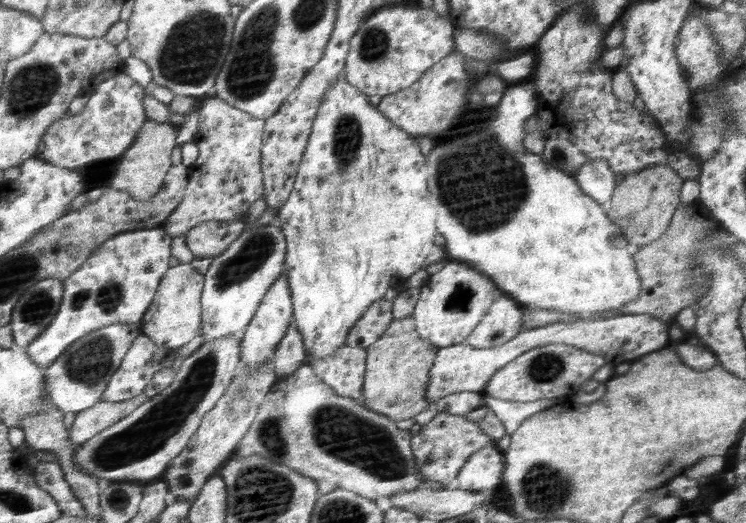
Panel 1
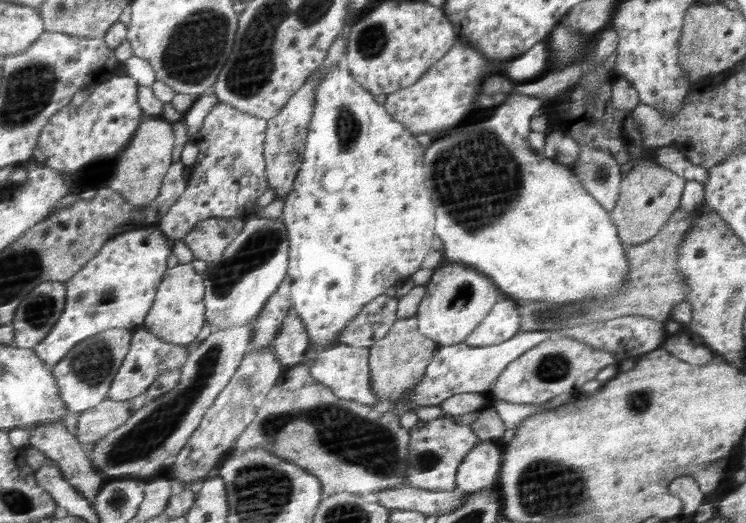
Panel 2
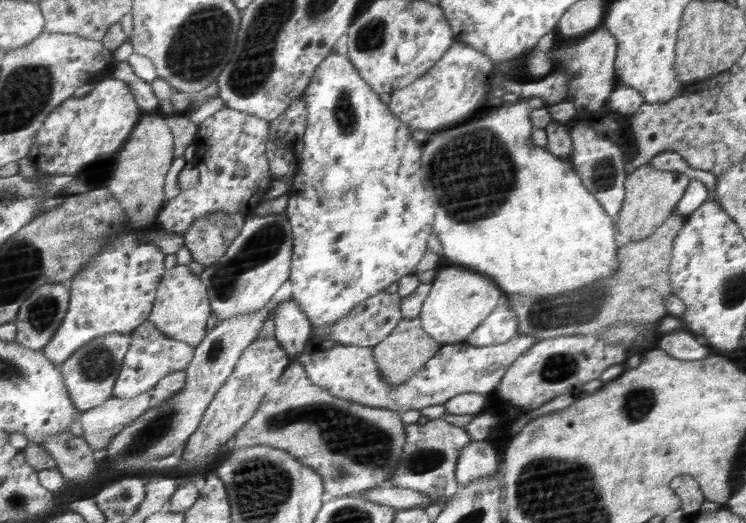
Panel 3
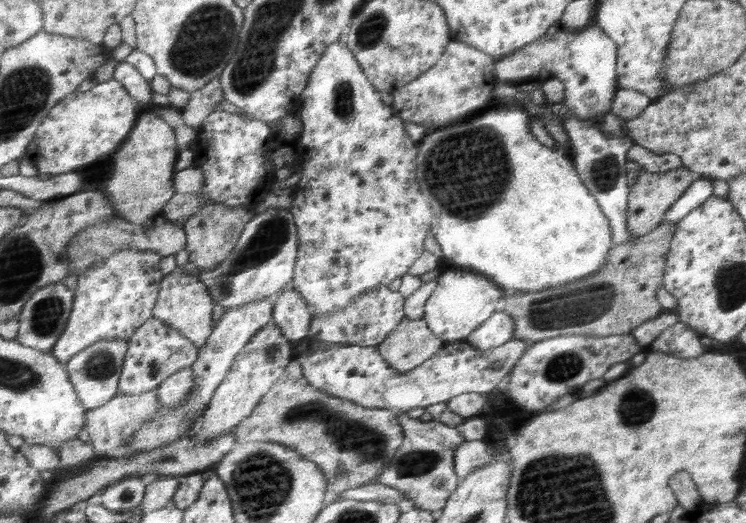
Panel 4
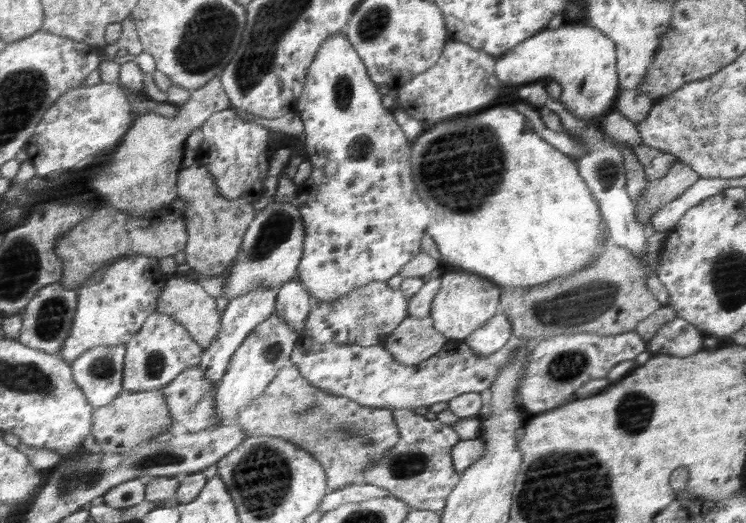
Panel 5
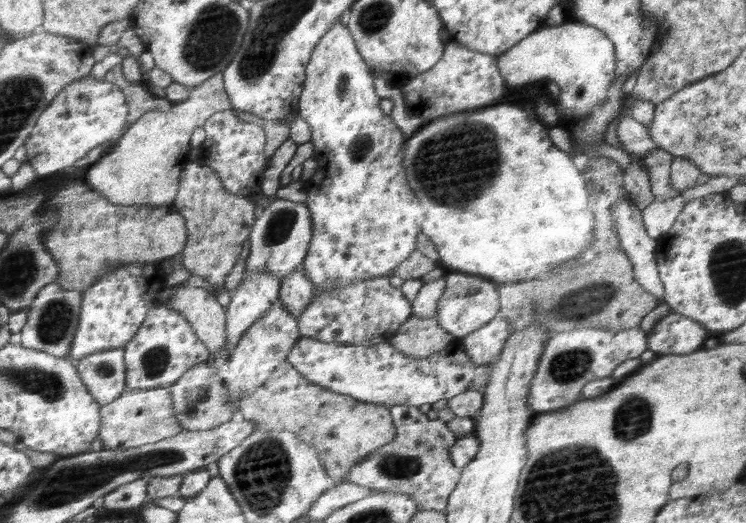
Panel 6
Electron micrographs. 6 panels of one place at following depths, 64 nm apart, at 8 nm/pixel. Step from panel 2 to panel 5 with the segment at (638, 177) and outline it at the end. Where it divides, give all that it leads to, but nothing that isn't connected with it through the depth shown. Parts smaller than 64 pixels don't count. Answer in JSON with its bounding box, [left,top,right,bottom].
[634,160,700,225]

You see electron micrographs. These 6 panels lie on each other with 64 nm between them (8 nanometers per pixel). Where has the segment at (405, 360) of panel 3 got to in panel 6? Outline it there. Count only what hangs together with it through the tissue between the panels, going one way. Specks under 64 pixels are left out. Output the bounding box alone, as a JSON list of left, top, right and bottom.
[388,314,455,357]

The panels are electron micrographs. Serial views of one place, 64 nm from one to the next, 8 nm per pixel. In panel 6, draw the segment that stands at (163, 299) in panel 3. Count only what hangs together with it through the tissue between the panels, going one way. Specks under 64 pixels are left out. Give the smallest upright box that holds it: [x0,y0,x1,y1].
[161,288,227,354]

